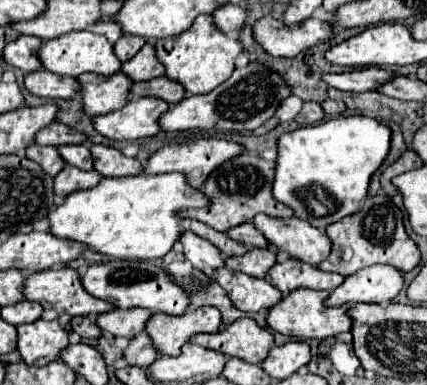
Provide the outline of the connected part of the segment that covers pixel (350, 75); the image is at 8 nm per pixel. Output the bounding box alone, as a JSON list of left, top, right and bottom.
[323,69,397,93]

